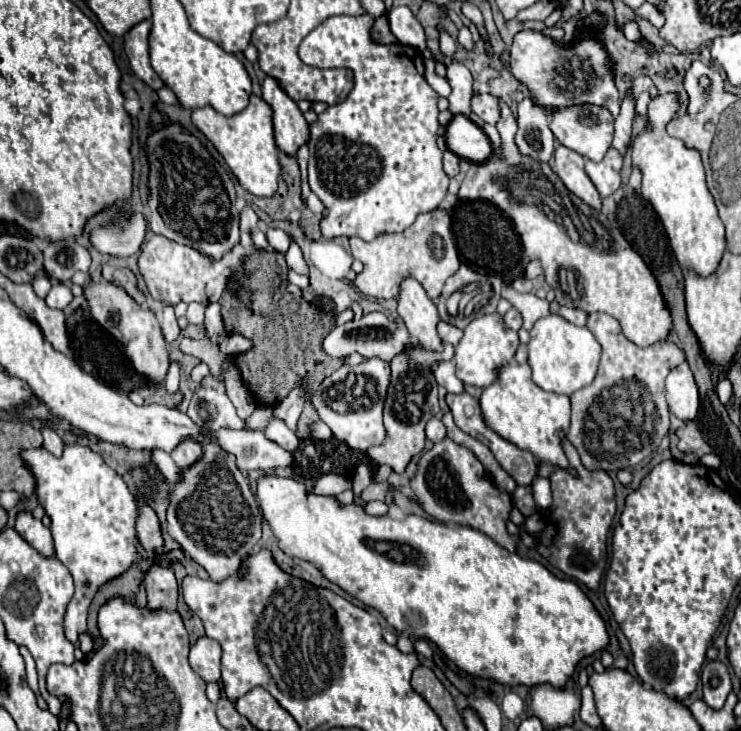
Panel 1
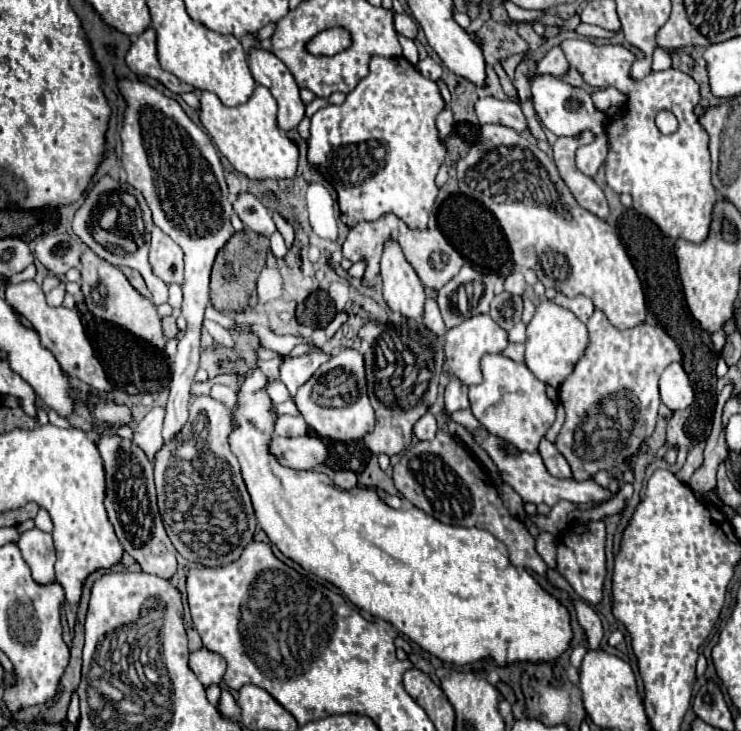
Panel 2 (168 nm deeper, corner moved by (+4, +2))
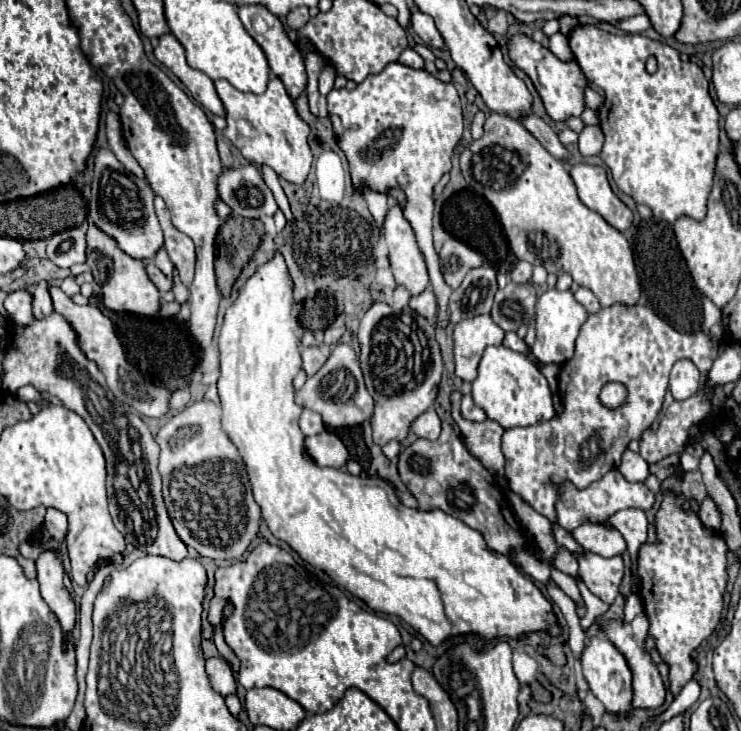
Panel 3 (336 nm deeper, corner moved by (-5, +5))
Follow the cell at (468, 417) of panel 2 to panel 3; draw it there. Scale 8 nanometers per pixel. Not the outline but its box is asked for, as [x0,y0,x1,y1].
[556,468,654,534]

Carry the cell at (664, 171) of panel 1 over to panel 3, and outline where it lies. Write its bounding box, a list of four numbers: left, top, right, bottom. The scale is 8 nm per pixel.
[568,24,720,222]

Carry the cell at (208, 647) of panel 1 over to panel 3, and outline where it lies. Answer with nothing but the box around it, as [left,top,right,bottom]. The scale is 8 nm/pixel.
[206,658,236,696]

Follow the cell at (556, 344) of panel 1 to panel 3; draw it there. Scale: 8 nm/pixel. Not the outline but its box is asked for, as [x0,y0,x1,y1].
[532,288,588,364]

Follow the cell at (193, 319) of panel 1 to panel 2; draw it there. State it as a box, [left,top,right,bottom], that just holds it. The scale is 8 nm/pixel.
[203,319,235,348]

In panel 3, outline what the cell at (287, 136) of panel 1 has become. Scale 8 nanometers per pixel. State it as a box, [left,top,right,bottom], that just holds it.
[238,4,306,98]

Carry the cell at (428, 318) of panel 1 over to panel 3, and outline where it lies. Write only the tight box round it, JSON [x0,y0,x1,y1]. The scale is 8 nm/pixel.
[384,204,428,296]

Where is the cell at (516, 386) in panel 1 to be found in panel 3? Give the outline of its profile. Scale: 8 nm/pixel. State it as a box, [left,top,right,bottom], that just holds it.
[472,346,556,428]

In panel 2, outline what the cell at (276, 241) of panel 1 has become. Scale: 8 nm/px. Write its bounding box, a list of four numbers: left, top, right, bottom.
[233,193,277,237]

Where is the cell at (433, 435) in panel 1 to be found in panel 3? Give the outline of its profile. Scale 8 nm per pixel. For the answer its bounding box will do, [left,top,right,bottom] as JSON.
[410,408,440,440]

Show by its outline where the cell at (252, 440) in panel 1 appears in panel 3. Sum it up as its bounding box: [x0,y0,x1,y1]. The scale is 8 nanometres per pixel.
[306,432,348,468]

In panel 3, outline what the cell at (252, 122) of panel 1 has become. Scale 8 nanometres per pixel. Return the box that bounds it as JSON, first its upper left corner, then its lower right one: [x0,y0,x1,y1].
[214,76,312,184]

